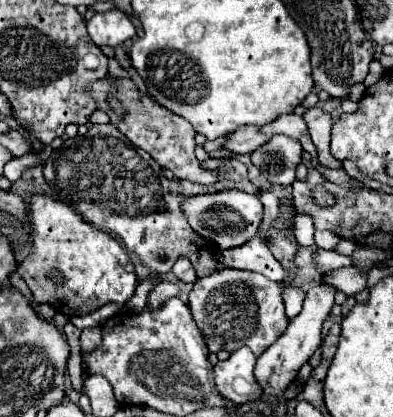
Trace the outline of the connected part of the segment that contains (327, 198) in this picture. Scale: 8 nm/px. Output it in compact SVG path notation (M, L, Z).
M316 186L312 190L312 200L318 204L318 206L334 206L334 196L324 188L324 186Z

